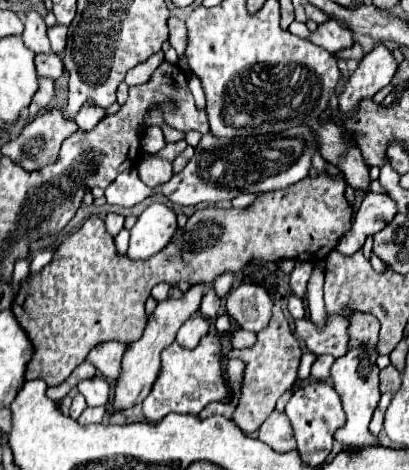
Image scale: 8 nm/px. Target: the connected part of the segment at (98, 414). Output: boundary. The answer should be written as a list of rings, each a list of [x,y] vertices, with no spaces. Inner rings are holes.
[[[86,407],[84,413],[80,415],[78,423],[80,425],[92,425],[92,423],[102,423],[106,415],[106,407]]]

